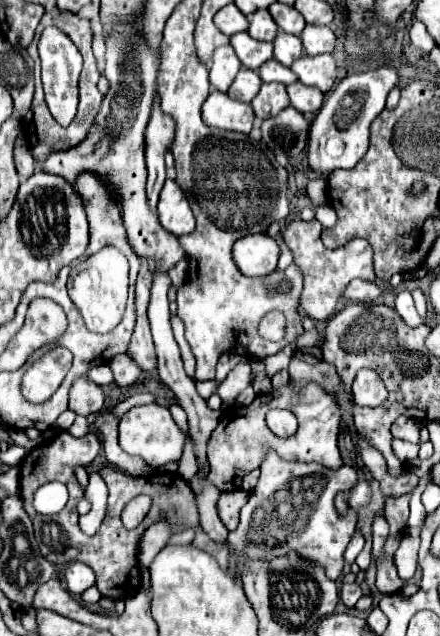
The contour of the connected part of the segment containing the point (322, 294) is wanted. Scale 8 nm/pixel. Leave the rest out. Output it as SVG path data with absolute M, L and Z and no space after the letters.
M293 219L285 225L285 229L281 233L285 245L293 253L293 263L303 273L301 311L315 321L323 321L335 313L337 301L343 297L343 289L353 279L363 277L365 281L375 281L373 259L371 259L373 253L371 253L371 247L367 245L365 239L353 239L339 249L327 249L321 243L321 231L323 231L323 225L317 219L313 219L313 221Z

